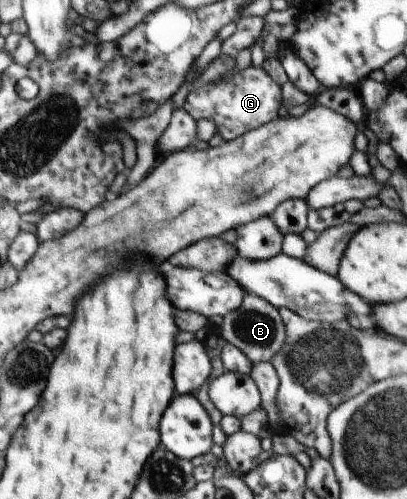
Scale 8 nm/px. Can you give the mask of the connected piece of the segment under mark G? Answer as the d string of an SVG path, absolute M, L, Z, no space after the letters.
M247 66L234 73L228 80L218 78L201 87L192 86L182 108L195 120L210 119L223 141L229 141L249 130L275 121L279 111L279 87L262 67Z

